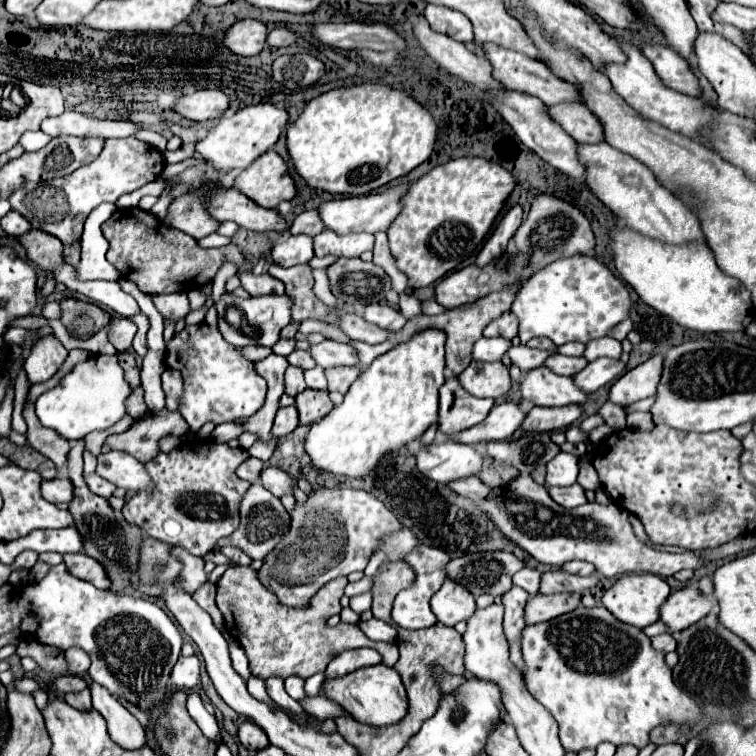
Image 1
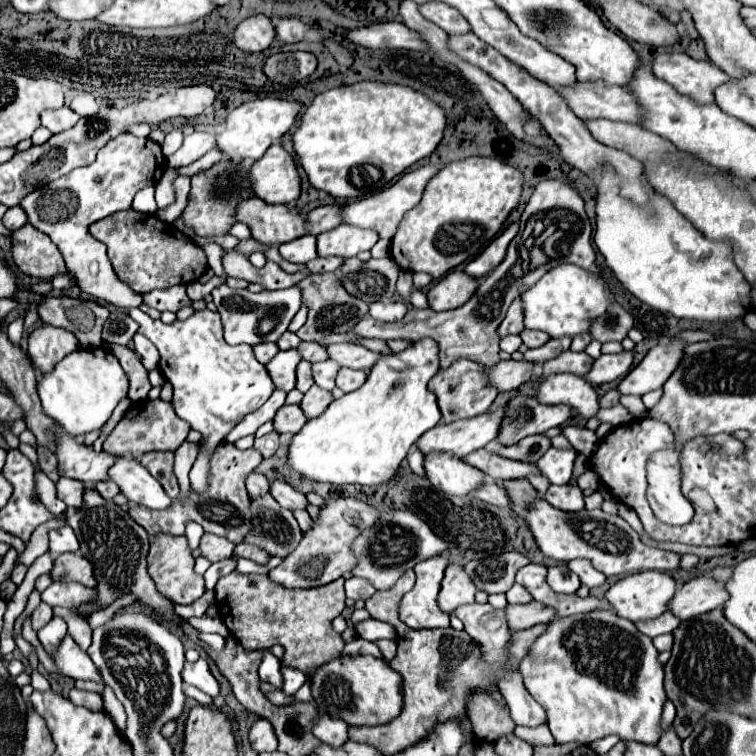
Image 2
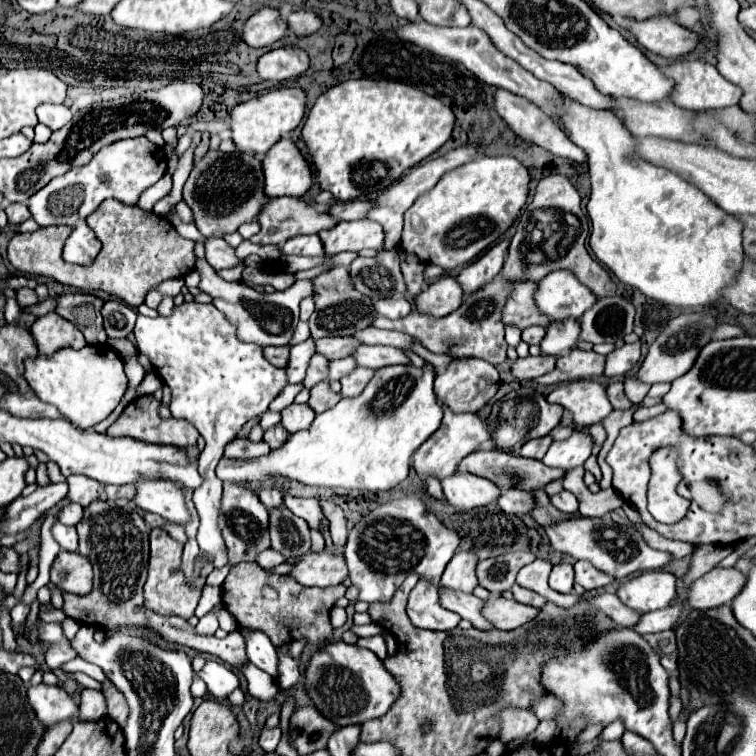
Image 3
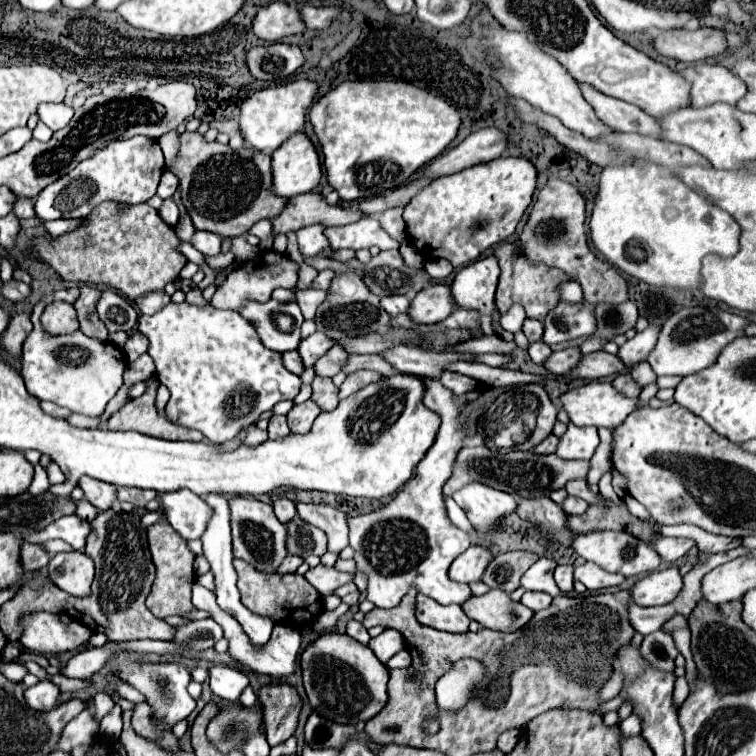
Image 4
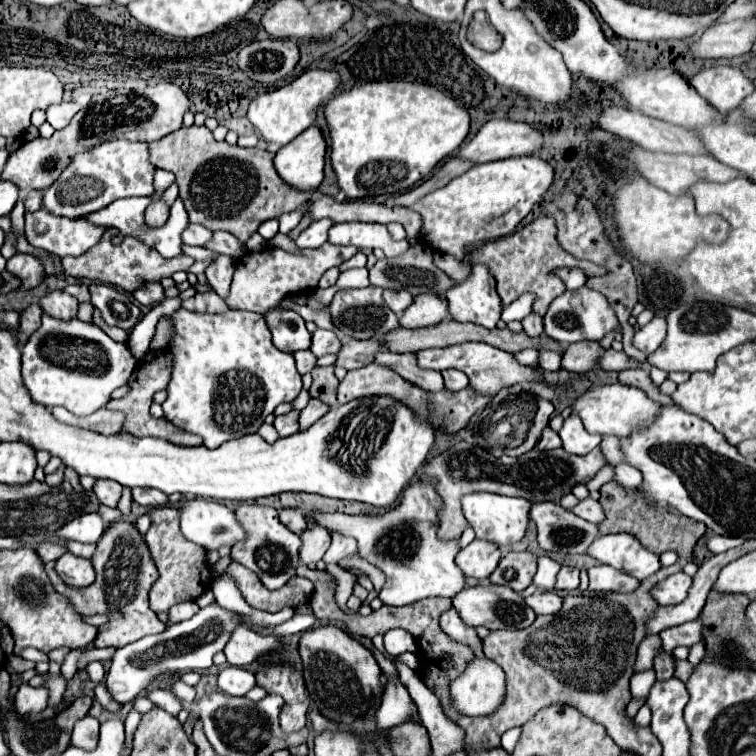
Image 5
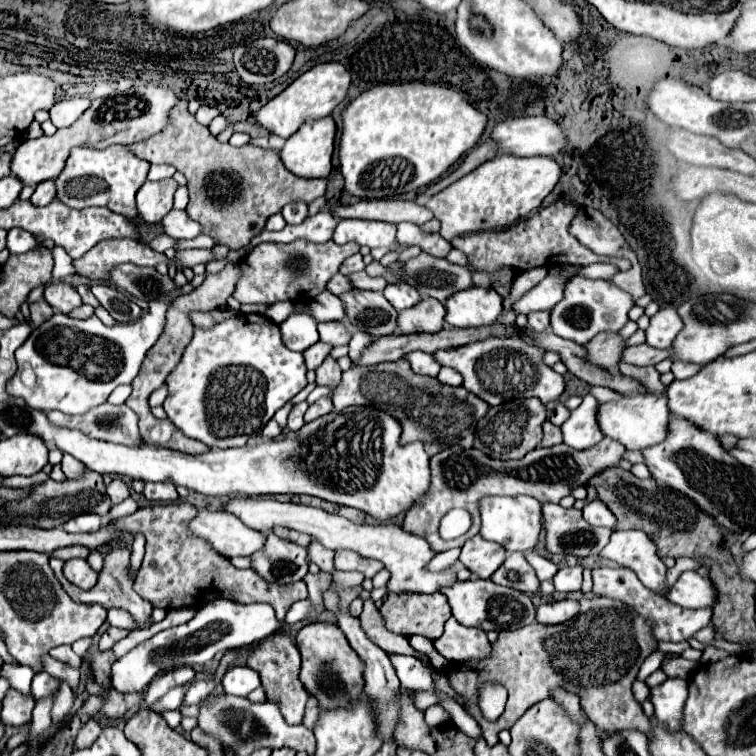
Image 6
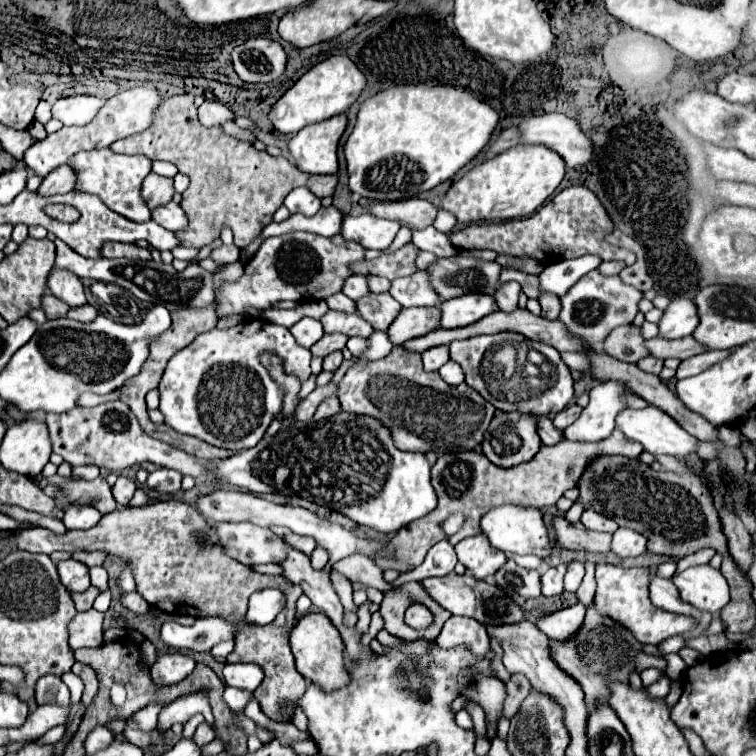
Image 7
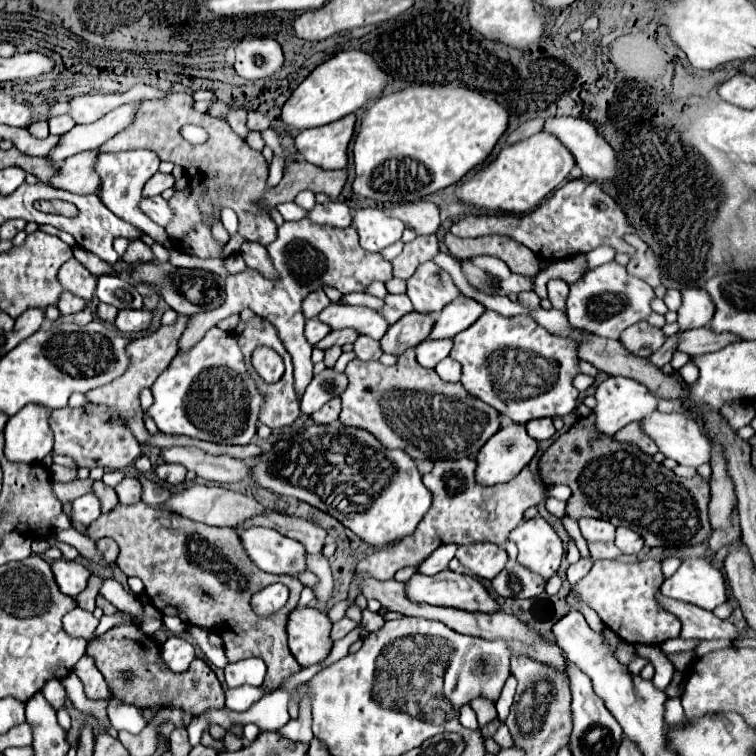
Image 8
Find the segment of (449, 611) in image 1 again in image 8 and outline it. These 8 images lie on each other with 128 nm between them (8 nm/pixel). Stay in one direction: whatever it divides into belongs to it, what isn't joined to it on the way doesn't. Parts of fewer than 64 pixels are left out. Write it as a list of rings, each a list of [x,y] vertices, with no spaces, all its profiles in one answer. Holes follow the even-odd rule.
[[[478,542],[478,544],[468,544],[460,546],[456,552],[460,564],[474,572],[480,578],[492,580],[496,574],[504,570],[504,564],[508,560],[508,554],[504,548],[490,544],[490,542]]]

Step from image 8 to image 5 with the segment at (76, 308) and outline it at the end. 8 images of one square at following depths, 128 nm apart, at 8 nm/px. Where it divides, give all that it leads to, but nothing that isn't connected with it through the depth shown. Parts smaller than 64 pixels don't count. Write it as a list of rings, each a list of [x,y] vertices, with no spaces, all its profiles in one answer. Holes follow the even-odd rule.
[[[30,304],[22,312],[22,316],[20,316],[20,332],[22,332],[22,338],[28,338],[30,334],[36,332],[36,328],[40,328],[42,314],[44,314],[44,310],[38,304]]]

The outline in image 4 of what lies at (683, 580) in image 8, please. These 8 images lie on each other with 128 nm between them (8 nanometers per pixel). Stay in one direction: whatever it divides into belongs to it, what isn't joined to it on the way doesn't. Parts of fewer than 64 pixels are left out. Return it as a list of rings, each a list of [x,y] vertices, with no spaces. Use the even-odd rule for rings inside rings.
[[[672,566],[668,570],[652,572],[646,578],[638,580],[632,588],[632,600],[638,606],[662,606],[672,602],[680,594],[682,586],[682,576],[678,568]]]

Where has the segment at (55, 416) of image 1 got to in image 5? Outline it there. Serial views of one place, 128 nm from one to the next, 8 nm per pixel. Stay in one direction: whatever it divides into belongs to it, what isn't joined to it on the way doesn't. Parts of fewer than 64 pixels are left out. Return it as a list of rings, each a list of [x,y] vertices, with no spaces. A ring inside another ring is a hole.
[[[44,314],[42,326],[28,338],[28,342],[22,348],[22,378],[32,400],[46,408],[62,406],[76,416],[88,416],[98,408],[106,406],[106,402],[110,400],[110,394],[128,382],[136,364],[138,360],[132,356],[128,342],[114,342],[94,322],[82,322],[78,318],[56,320],[54,316]]]

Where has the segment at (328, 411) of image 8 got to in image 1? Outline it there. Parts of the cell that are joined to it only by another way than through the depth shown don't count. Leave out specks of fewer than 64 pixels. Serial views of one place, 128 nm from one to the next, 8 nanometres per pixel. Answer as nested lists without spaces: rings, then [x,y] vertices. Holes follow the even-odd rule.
[[[288,406],[288,408],[278,408],[276,412],[276,418],[274,418],[274,426],[272,426],[272,434],[276,438],[282,438],[290,432],[294,432],[294,428],[298,426],[298,410],[294,406]]]

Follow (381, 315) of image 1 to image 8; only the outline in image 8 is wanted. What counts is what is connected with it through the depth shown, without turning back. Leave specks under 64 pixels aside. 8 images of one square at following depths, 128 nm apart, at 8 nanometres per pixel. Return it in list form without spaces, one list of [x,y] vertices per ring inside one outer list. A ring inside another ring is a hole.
[[[424,262],[408,280],[408,296],[416,312],[438,314],[446,304],[462,296],[450,274],[434,262]]]

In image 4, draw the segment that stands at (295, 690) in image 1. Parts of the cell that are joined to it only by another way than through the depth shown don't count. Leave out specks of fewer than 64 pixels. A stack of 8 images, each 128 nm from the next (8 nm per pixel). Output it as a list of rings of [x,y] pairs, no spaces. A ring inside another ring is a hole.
[[[194,584],[192,588],[192,604],[198,608],[198,610],[206,610],[224,630],[224,638],[228,640],[228,654],[230,658],[244,666],[244,668],[250,668],[254,672],[260,672],[260,674],[268,674],[268,676],[274,676],[274,678],[282,678],[282,676],[288,676],[294,672],[296,668],[296,656],[298,656],[298,648],[300,648],[300,632],[296,628],[288,628],[286,624],[276,624],[274,630],[272,630],[272,636],[268,640],[268,644],[264,648],[252,648],[252,642],[248,640],[248,636],[242,632],[242,626],[240,622],[236,622],[236,618],[224,610],[218,608],[216,604],[216,596],[212,590],[206,590],[204,586],[200,584]]]

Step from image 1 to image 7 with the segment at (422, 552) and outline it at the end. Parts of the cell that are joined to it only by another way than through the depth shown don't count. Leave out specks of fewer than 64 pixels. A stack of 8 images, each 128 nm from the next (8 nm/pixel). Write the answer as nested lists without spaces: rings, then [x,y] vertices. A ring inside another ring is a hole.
[[[452,616],[444,624],[436,642],[442,648],[454,648],[458,644],[468,644],[476,656],[484,656],[490,650],[490,638],[488,638],[486,628],[480,622],[472,618],[462,618],[462,616]]]

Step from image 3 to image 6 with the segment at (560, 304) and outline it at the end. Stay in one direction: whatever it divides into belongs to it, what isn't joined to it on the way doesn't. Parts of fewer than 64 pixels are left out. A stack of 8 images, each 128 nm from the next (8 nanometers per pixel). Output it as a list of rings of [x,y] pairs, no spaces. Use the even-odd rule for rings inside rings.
[[[590,264],[590,266],[582,266],[580,268],[580,276],[586,276],[586,278],[602,278],[602,280],[610,280],[614,274],[618,272],[618,268],[614,264]]]

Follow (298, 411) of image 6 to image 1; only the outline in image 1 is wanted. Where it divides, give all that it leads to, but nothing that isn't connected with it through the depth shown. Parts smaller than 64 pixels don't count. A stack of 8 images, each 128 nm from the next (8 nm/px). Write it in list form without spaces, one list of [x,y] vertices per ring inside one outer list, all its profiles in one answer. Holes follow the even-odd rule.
[[[256,440],[256,442],[248,448],[248,452],[250,452],[250,456],[260,458],[262,462],[268,462],[270,456],[272,456],[272,452],[274,452],[274,448],[276,448],[276,440],[268,440],[268,442]]]

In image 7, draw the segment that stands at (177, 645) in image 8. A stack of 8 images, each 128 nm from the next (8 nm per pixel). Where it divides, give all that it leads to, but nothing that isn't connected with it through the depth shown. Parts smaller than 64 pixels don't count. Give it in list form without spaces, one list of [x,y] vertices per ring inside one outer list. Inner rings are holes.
[[[160,654],[156,664],[150,668],[150,674],[154,678],[154,682],[158,686],[164,686],[164,684],[176,684],[180,680],[184,680],[188,674],[192,674],[196,662],[192,656],[188,654]]]

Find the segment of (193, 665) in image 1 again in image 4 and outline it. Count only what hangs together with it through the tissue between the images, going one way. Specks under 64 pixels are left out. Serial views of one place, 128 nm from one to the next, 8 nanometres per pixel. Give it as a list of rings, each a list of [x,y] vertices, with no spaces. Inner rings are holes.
[[[216,664],[210,668],[210,688],[216,696],[228,700],[228,702],[238,702],[240,694],[244,688],[250,684],[248,676],[234,666],[224,666]]]

